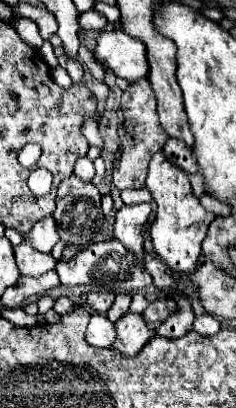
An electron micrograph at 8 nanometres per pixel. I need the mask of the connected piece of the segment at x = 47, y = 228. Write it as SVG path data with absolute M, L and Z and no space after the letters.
M46 217L38 221L28 233L26 233L26 243L32 245L34 249L42 253L50 253L50 249L58 243L58 231L54 227L54 219Z

